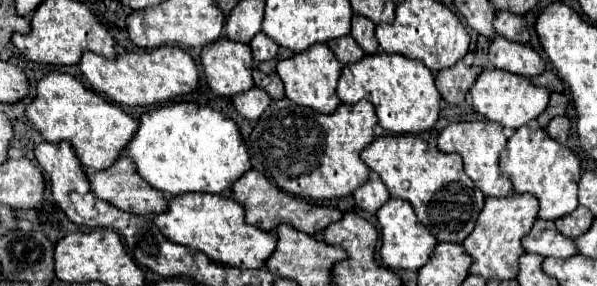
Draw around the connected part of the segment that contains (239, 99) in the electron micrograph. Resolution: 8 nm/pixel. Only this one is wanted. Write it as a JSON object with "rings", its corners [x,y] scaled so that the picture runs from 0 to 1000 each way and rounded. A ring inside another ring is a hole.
{"rings":[[[422,308],[415,322],[395,329],[389,336],[389,364],[392,378],[415,420],[429,420],[436,413],[436,399],[446,385],[446,371],[452,364],[452,336],[436,315],[436,308]]]}

